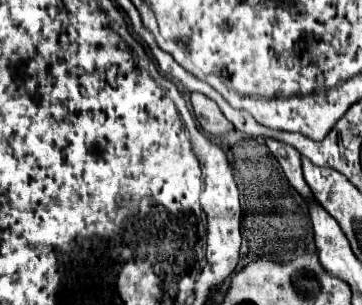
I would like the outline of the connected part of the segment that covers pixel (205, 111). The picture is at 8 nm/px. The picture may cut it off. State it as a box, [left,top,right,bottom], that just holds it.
[191,94,233,136]

